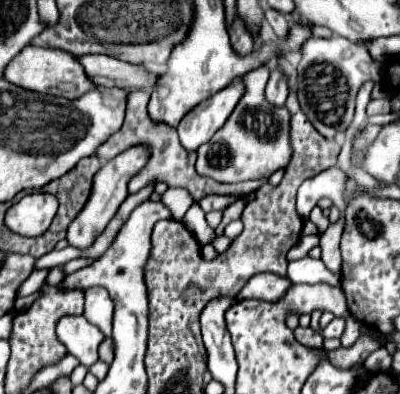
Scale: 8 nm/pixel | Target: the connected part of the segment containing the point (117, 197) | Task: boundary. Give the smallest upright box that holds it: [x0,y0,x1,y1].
[67,146,147,248]

